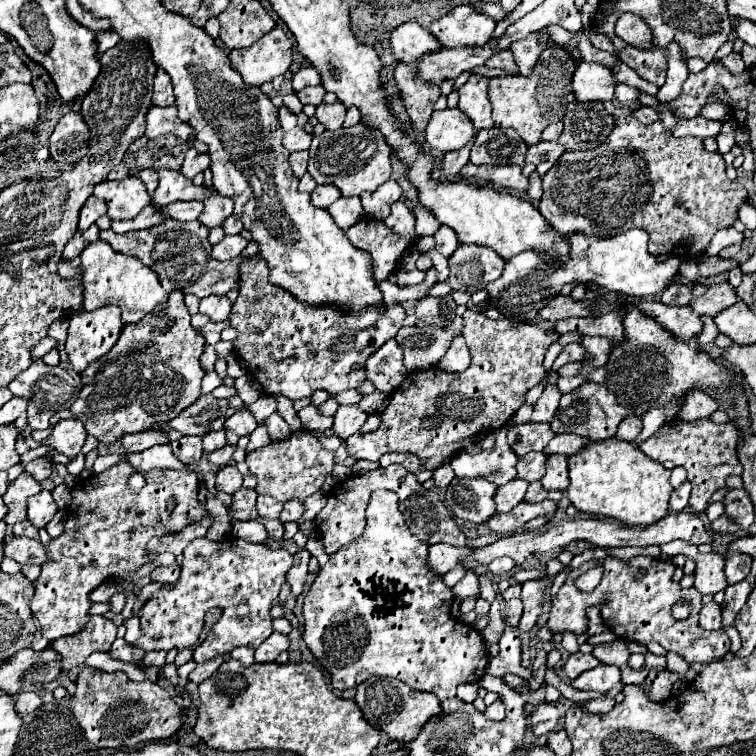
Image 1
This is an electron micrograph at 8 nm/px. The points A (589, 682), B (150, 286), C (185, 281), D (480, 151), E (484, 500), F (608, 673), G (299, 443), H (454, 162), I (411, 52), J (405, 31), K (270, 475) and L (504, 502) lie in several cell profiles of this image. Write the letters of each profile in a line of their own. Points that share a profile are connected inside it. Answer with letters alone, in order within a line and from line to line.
A F
B
C
D
E
G K
H
I J
L

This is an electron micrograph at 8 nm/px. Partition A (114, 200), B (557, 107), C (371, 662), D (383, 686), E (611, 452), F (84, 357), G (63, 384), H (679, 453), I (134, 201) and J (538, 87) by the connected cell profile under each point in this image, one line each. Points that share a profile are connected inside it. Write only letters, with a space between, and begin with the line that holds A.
A I
B J
C
D
E
F
G
H

